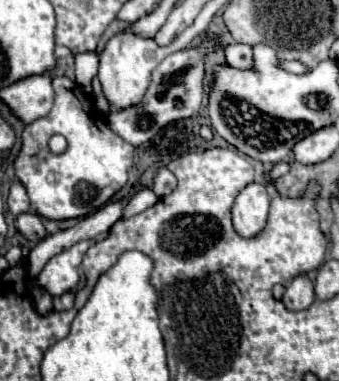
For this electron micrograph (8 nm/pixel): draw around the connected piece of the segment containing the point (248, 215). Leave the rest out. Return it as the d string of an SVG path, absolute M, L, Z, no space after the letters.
M263 182L247 184L233 202L233 226L237 234L249 238L257 234L267 222L269 198Z

